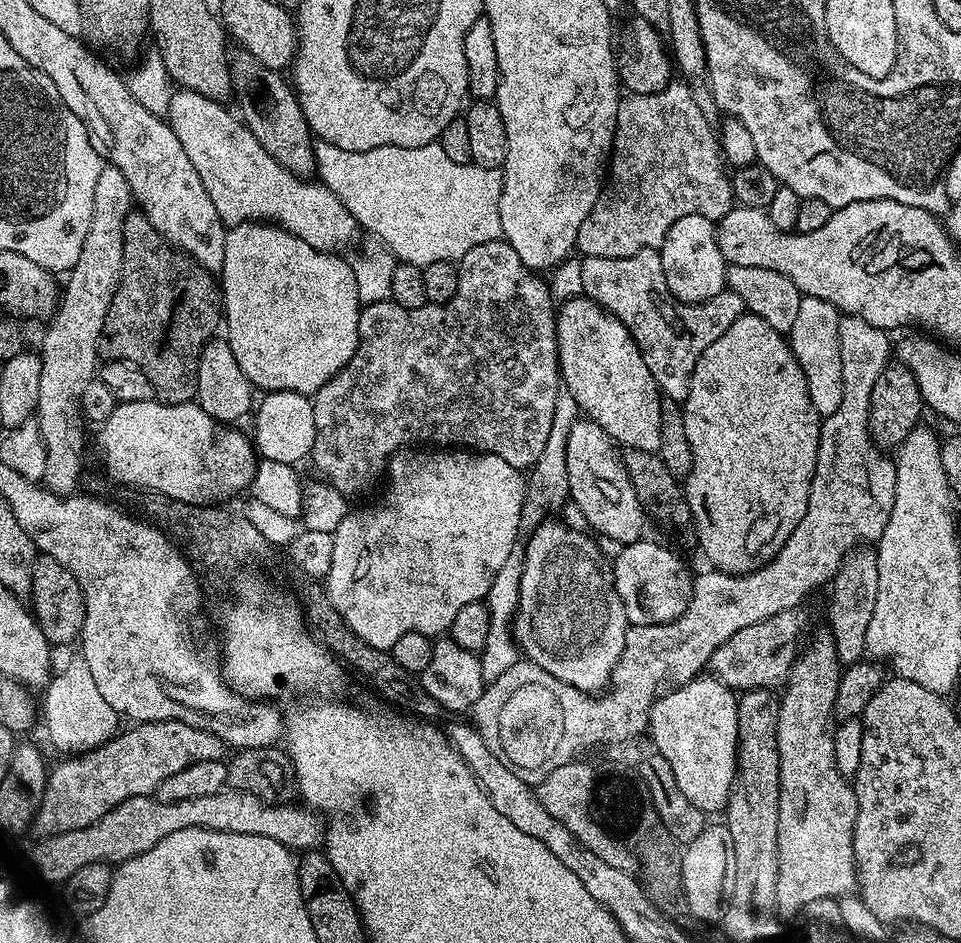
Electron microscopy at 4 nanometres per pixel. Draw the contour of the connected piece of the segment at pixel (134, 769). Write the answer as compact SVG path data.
M159 720L145 724L136 722L131 727L129 732L121 731L99 747L90 748L83 754L69 755L61 764L51 765L48 785L34 821L34 832L37 832L37 837L53 836L66 830L82 830L82 826L90 826L98 822L98 818L114 810L114 806L126 802L126 798L153 795L158 790L158 786L162 786L166 778L178 774L178 770L186 770L186 766L203 760L224 760L226 756L224 754L226 745L223 741L214 734L190 726L186 722L177 720Z

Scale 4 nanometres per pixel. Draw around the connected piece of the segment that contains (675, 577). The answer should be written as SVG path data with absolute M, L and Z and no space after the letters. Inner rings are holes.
M641 538L633 544L625 544L619 549L620 552L614 556L612 564L612 579L616 582L616 593L622 602L626 612L629 625L632 626L654 626L655 624L665 624L671 620L677 620L686 610L688 599L692 596L693 577L688 576L684 569L684 564L668 548L663 548L660 544L655 544L649 538Z

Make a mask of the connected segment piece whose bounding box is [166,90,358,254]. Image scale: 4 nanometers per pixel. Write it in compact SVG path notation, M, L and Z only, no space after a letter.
M176 90L168 103L166 119L178 134L186 158L194 162L194 170L198 170L198 178L202 178L202 186L206 186L206 194L210 194L210 202L214 202L214 210L225 225L258 220L277 224L302 242L310 242L314 250L340 254L350 247L358 225L342 201L325 184L296 176L270 158L239 115L231 116L220 104L219 99L210 96Z

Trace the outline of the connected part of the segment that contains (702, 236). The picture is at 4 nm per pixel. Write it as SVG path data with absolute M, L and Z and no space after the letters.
M685 213L672 223L658 251L667 289L676 300L684 304L697 304L708 301L725 289L728 265L718 248L715 223L704 215Z

